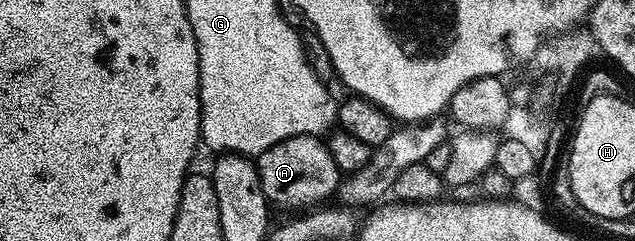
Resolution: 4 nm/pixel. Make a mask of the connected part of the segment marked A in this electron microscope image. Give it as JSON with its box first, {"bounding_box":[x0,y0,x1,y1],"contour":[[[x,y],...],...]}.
{"bounding_box":[255,134,342,212],"contour":[[[315,134],[290,136],[262,152],[255,159],[256,171],[262,180],[262,192],[273,207],[281,206],[288,212],[304,212],[319,207],[337,193],[342,181],[340,169],[330,156],[327,141]]]}

